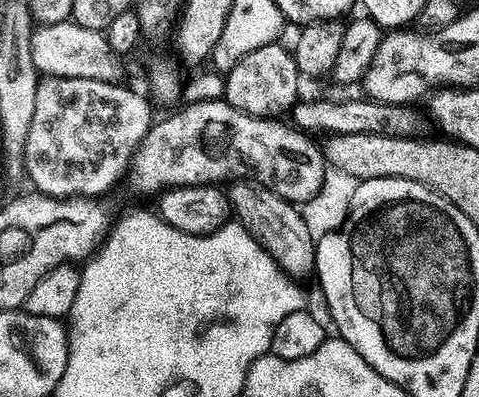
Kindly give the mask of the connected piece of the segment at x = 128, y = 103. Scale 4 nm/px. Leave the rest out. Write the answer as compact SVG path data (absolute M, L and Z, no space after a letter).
M44 77L37 87L37 98L34 102L33 118L29 125L29 133L26 135L24 149L23 172L33 181L35 192L42 193L46 197L95 197L99 198L100 193L107 189L112 189L116 185L116 180L120 176L129 172L132 164L132 157L136 154L136 148L142 143L149 129L154 124L152 109L148 106L149 98L143 97L140 93L135 93L132 89L127 89L124 83L113 83L111 81L95 81L94 79L80 79L78 77Z

